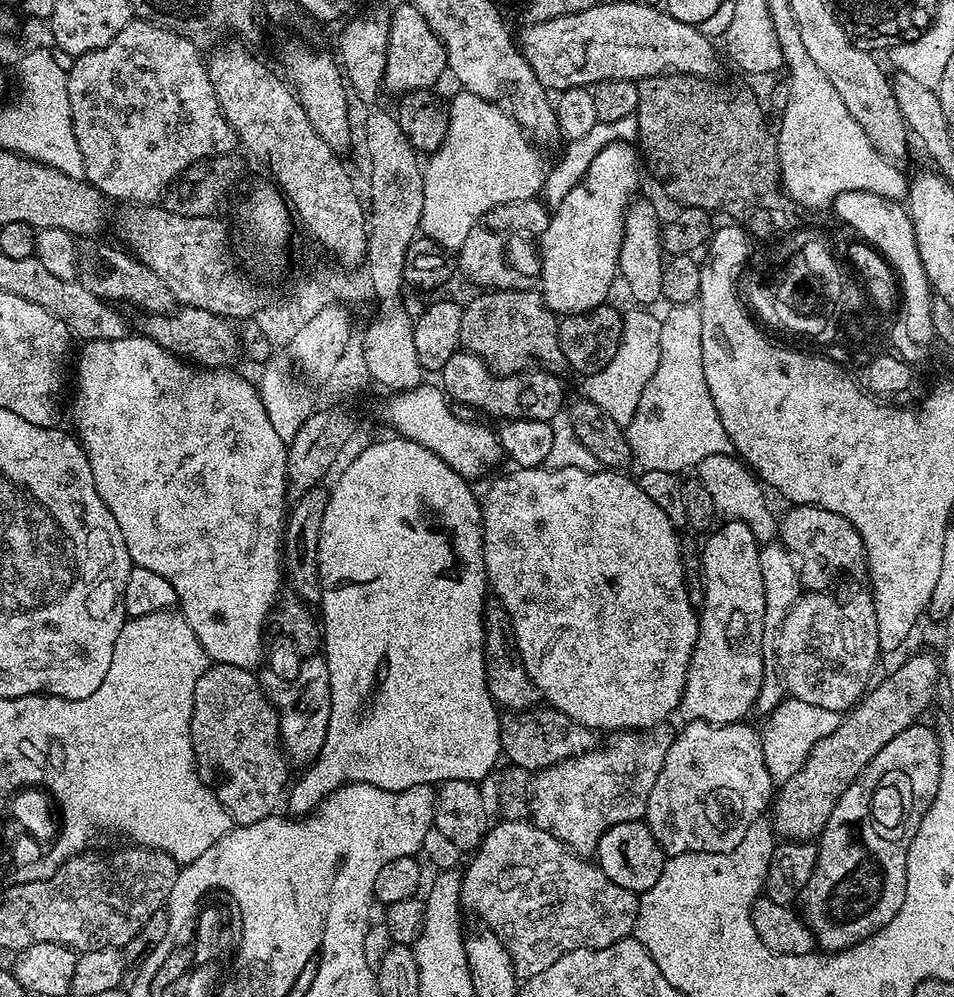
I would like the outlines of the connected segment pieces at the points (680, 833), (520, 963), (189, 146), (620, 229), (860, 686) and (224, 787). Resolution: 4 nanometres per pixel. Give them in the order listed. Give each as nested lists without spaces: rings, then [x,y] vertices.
[[[689,720],[685,728],[671,737],[666,762],[662,762],[662,774],[650,790],[646,806],[646,823],[654,838],[668,856],[687,852],[729,852],[746,838],[746,830],[755,820],[769,811],[774,799],[774,781],[764,764],[761,733],[748,722],[739,724],[707,724],[701,720]]]
[[[501,819],[500,824],[493,823],[480,847],[476,849],[472,860],[462,872],[460,881],[460,898],[465,909],[468,908],[481,920],[483,927],[493,932],[501,942],[504,943],[506,950],[513,962],[513,970],[517,977],[527,978],[534,974],[542,974],[542,970],[546,970],[550,966],[554,966],[554,962],[558,962],[558,958],[562,958],[562,954],[570,954],[579,948],[605,948],[619,940],[627,940],[636,931],[636,919],[640,913],[639,895],[630,890],[626,890],[622,886],[618,886],[614,882],[610,882],[610,878],[606,878],[606,874],[591,859],[578,855],[578,853],[570,847],[569,844],[563,844],[558,838],[554,838],[554,834],[550,834],[546,830],[542,830],[538,825],[533,824],[531,819],[526,820],[506,820]]]
[[[134,18],[106,46],[75,57],[68,68],[68,93],[70,94],[70,114],[72,115],[72,125],[74,126],[74,138],[78,138],[78,150],[82,150],[84,179],[98,189],[109,201],[128,200],[124,202],[132,206],[155,205],[168,191],[168,187],[186,169],[207,161],[211,157],[226,156],[237,151],[236,132],[226,122],[226,118],[218,106],[218,98],[214,94],[214,86],[210,82],[208,65],[201,49],[193,46],[186,38],[182,38],[157,24],[151,24],[148,20]]]
[[[631,143],[606,146],[594,158],[594,162],[590,162],[590,168],[574,186],[574,190],[570,190],[570,194],[562,198],[560,205],[548,217],[546,230],[538,241],[538,288],[548,309],[561,317],[573,316],[575,312],[585,312],[605,303],[609,299],[608,291],[611,290],[612,283],[618,280],[617,260],[624,236],[624,216],[628,212],[630,198],[636,196],[636,187],[640,184],[640,168],[636,165],[636,156],[638,160],[637,149]]]
[[[864,587],[835,592],[805,591],[796,599],[776,632],[776,657],[791,699],[844,714],[868,691],[876,659],[881,659],[882,653],[871,591]]]
[[[213,663],[198,678],[194,686],[192,707],[192,749],[196,759],[196,773],[207,788],[222,802],[225,810],[232,815],[233,825],[262,822],[262,818],[273,815],[281,807],[289,787],[288,767],[290,761],[280,743],[280,712],[277,705],[268,699],[263,684],[249,669]]]

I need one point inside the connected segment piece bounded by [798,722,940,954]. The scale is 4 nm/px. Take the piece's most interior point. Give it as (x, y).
(859, 880)

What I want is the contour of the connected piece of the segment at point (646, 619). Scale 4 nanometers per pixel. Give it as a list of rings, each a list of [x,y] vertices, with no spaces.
[[[545,466],[532,469],[524,469],[517,467],[512,470],[509,476],[500,476],[488,488],[488,493],[482,496],[482,527],[484,530],[484,565],[486,566],[486,574],[488,575],[489,589],[494,593],[495,599],[502,602],[502,606],[506,610],[506,614],[510,614],[510,622],[514,622],[514,634],[516,635],[516,645],[520,651],[520,657],[524,663],[524,669],[529,678],[534,682],[534,686],[541,694],[541,697],[551,707],[558,709],[562,714],[566,714],[570,719],[578,724],[585,724],[586,727],[593,730],[601,730],[600,728],[608,728],[607,730],[652,730],[667,718],[673,711],[679,709],[680,699],[684,693],[686,686],[686,674],[690,666],[690,658],[694,654],[694,646],[696,639],[700,633],[700,621],[698,619],[697,609],[692,609],[692,600],[688,597],[688,584],[684,581],[684,560],[680,557],[680,540],[676,537],[678,532],[677,525],[670,522],[670,518],[666,518],[666,514],[662,514],[662,510],[658,510],[658,506],[654,506],[654,502],[650,502],[650,498],[646,498],[646,494],[642,494],[639,483],[635,479],[632,480],[620,470],[601,470],[596,473],[586,473],[584,470],[575,469],[574,466],[566,466],[565,469],[550,469]]]

